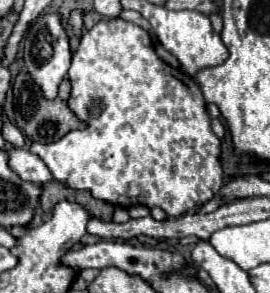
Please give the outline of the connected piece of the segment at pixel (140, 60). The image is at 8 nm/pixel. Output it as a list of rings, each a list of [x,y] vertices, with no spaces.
[[[103,19],[93,29],[85,31],[85,35],[81,37],[79,49],[73,55],[69,79],[71,79],[71,87],[73,87],[71,97],[69,97],[69,107],[73,109],[73,113],[79,119],[89,121],[89,127],[83,131],[69,131],[65,137],[61,137],[55,143],[31,143],[31,147],[29,147],[29,151],[35,153],[49,167],[53,179],[65,181],[65,185],[73,185],[73,189],[87,189],[93,193],[95,199],[103,199],[103,201],[119,205],[119,207],[133,207],[133,205],[145,205],[149,209],[161,207],[169,217],[181,217],[187,211],[203,207],[221,189],[221,185],[223,185],[221,141],[211,131],[211,117],[205,109],[205,99],[201,95],[201,89],[193,77],[187,77],[183,71],[173,69],[171,65],[167,65],[165,61],[161,61],[157,57],[149,35],[141,27],[135,27],[135,24],[122,19]]]

